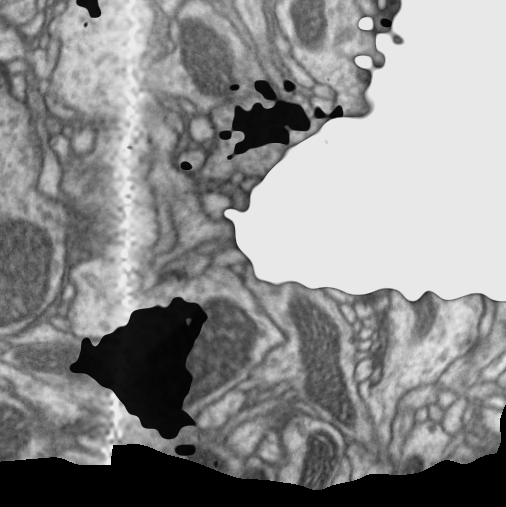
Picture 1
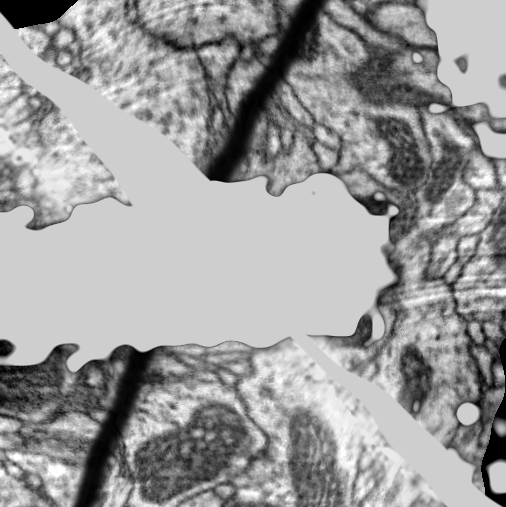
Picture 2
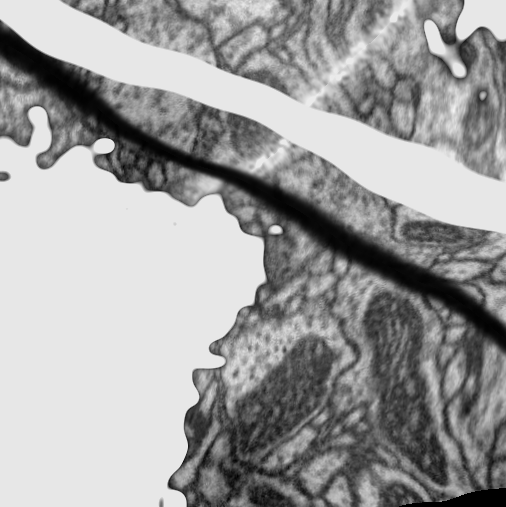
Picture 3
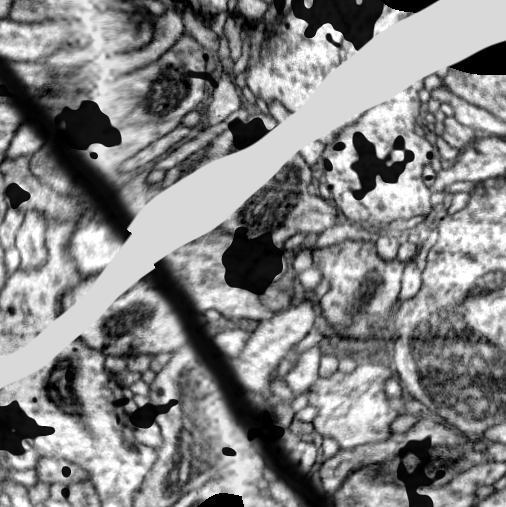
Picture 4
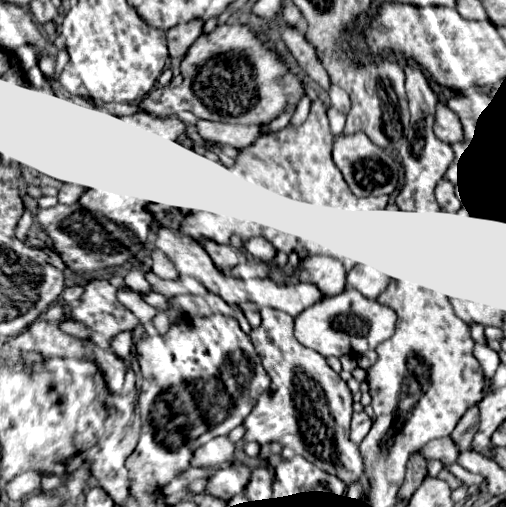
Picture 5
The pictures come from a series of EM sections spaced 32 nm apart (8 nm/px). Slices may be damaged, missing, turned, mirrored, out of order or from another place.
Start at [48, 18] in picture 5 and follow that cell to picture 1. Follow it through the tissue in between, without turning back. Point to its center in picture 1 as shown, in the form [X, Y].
[21, 12]

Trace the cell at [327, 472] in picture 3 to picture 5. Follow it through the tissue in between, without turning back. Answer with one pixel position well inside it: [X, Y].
[226, 483]

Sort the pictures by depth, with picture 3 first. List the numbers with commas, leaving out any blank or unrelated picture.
3, 1, 4, 2, 5

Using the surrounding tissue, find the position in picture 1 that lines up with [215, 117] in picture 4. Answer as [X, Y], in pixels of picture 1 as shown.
[255, 28]

